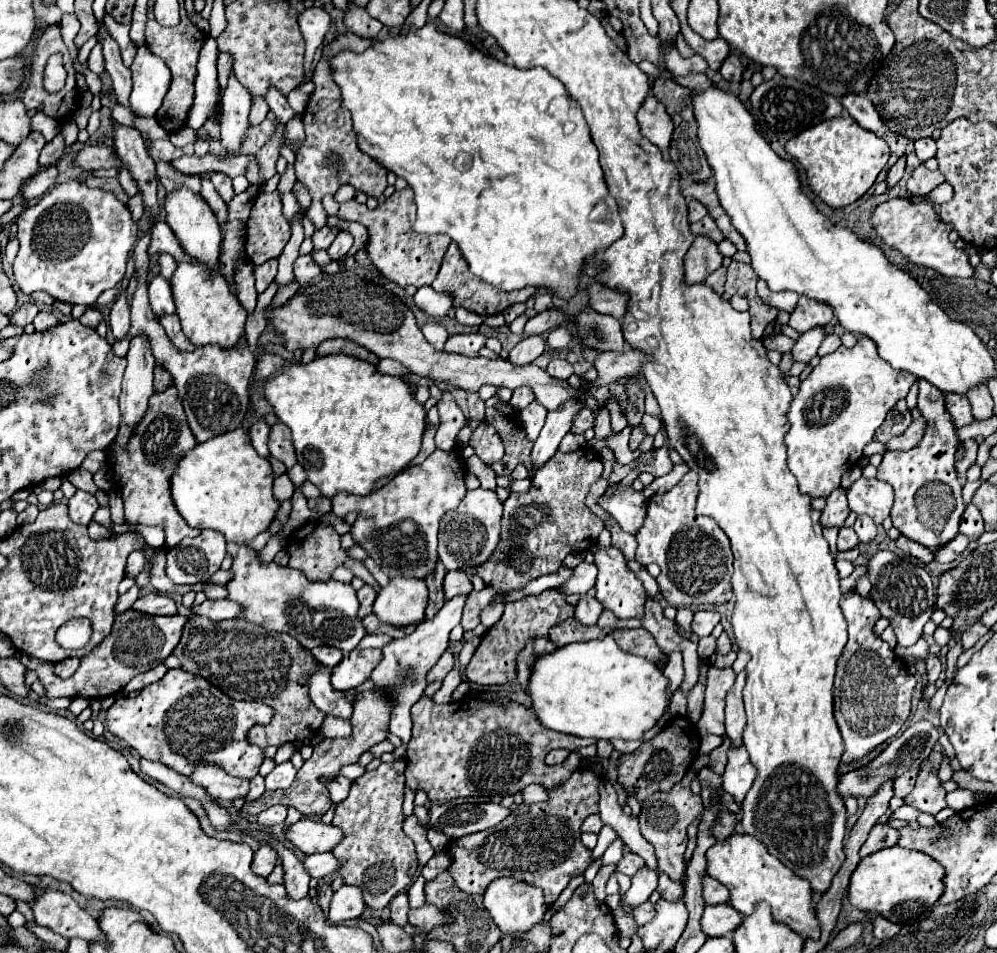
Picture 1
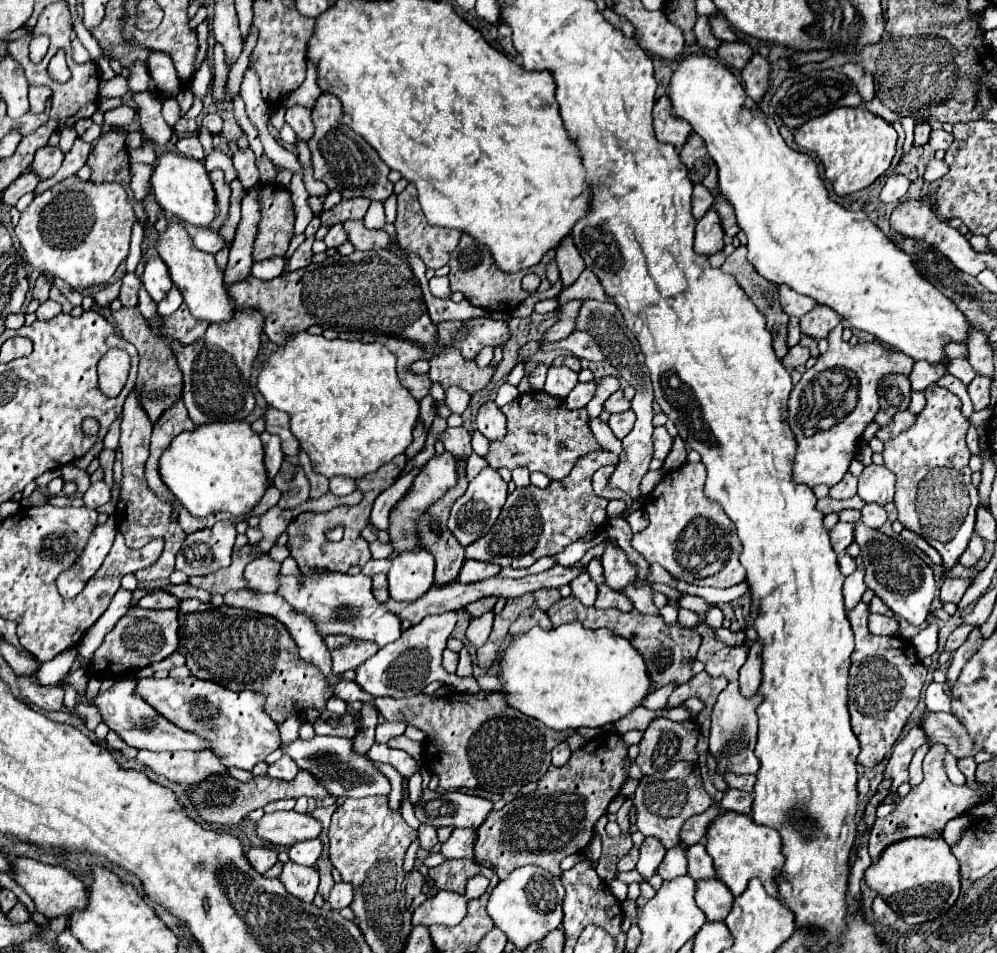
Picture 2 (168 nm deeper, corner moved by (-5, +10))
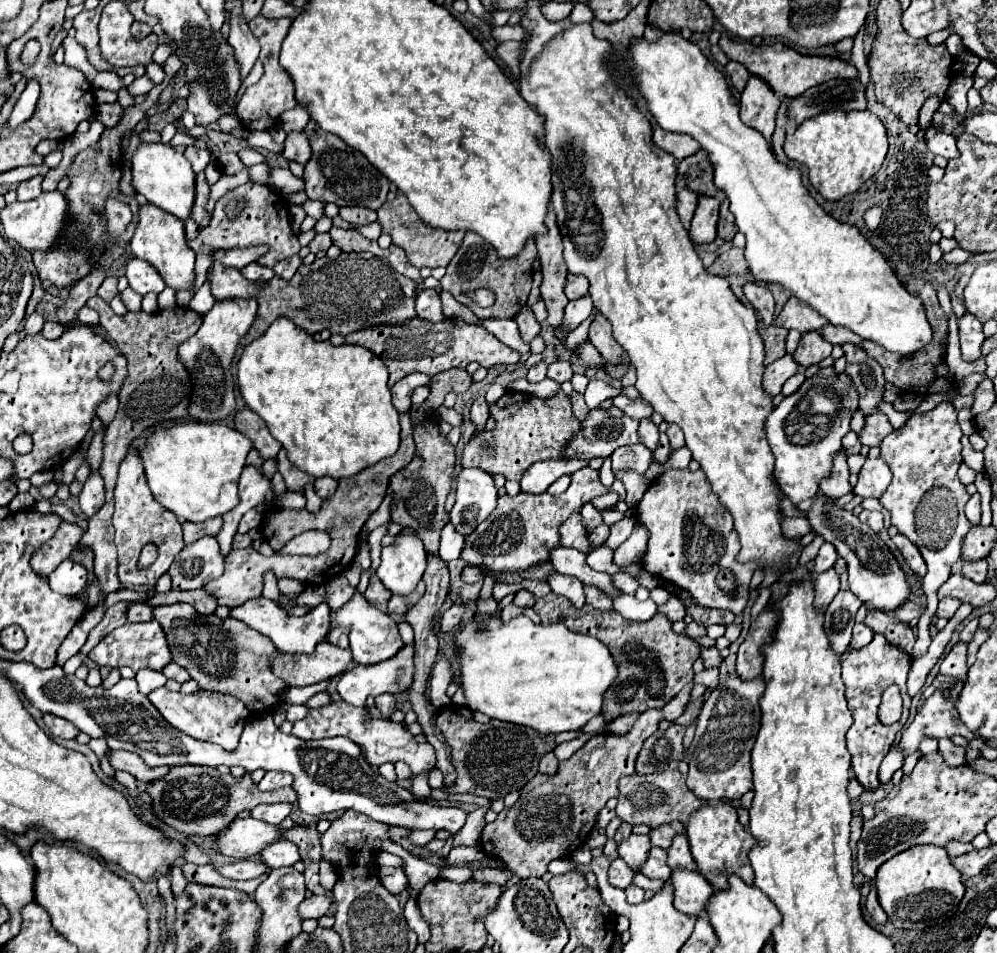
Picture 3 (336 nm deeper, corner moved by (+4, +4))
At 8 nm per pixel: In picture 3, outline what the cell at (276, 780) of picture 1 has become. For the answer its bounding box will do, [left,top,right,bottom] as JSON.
[259,771,293,791]

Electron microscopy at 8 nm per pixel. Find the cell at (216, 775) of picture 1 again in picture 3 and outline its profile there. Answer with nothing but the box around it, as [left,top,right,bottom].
[109,751,171,783]

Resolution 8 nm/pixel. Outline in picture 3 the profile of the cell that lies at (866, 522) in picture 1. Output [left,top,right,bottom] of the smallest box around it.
[859,511,883,533]

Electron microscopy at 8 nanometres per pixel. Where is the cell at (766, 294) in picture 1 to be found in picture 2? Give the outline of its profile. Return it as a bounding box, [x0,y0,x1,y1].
[778,285,818,317]

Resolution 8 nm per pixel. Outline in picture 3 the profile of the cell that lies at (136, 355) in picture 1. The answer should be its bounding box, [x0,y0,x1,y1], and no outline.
[113,447,185,587]

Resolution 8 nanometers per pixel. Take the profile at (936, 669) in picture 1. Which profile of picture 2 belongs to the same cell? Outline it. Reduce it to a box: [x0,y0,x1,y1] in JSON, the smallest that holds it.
[944,623,976,651]

